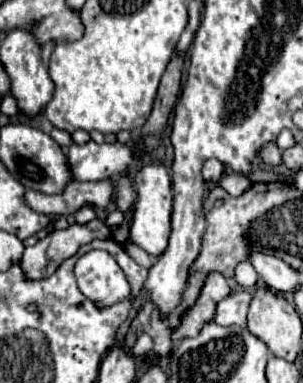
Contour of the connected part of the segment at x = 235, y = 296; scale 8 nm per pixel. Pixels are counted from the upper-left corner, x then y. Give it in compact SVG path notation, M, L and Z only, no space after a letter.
M240 291L240 293L232 293L226 299L222 299L216 307L216 315L214 315L214 323L228 327L228 325L238 325L238 327L246 327L246 313L248 313L248 305L250 305L252 293L250 291Z

